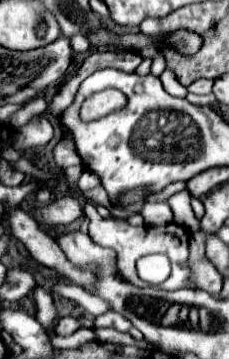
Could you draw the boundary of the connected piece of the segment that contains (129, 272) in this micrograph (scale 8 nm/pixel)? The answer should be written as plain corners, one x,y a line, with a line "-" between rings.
87,205
87,211
89,211
89,219
91,219
89,235
91,235
93,243
97,243
101,247
109,247
109,249
115,251
115,255
117,255
117,273
119,273
119,277
123,281
127,281
127,283
131,283
135,287
145,287
147,283
137,277
135,263
141,257
145,257
145,255
163,253
171,261
171,275
167,277
167,281
163,281
157,287
163,289
163,291
199,289
191,281
193,269
187,265
187,261
189,261
189,237
191,237
191,231
187,227
177,225
177,223
169,223
165,227
147,227
147,225
143,225
143,227
131,227
125,219
103,219
103,217
99,217
99,213
97,213
97,209
93,205

